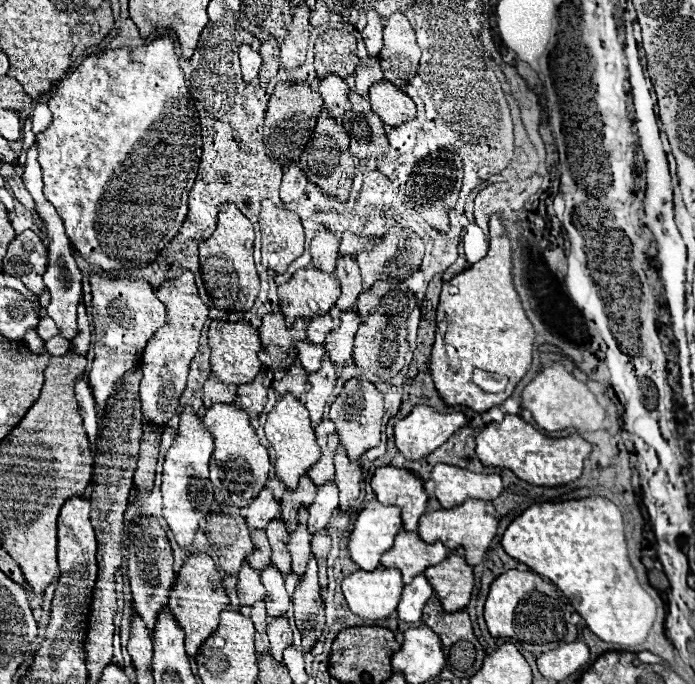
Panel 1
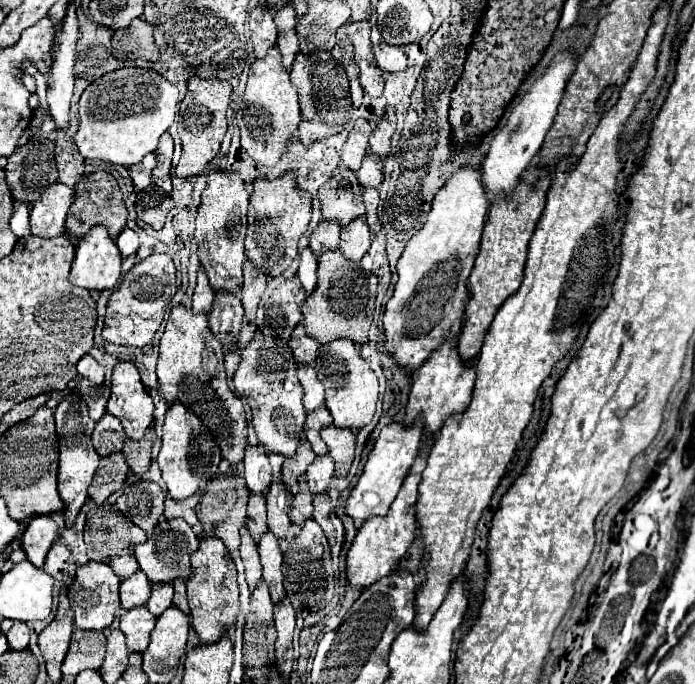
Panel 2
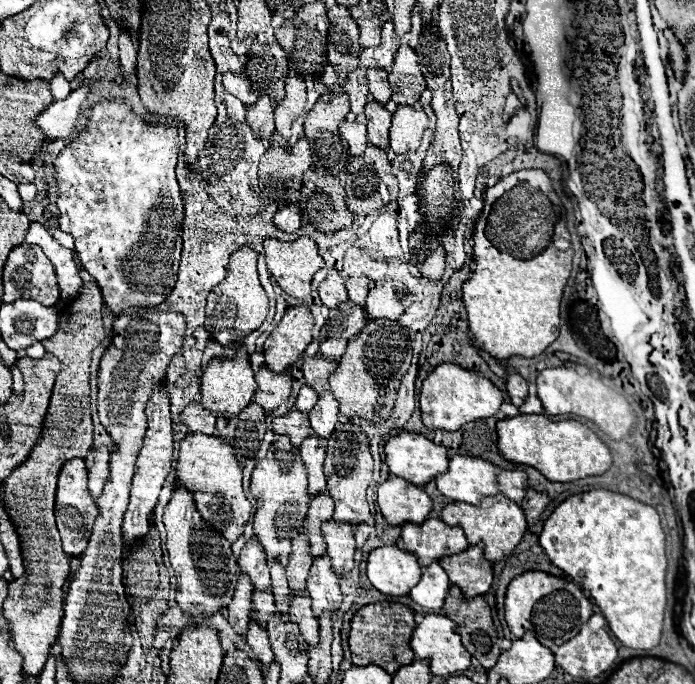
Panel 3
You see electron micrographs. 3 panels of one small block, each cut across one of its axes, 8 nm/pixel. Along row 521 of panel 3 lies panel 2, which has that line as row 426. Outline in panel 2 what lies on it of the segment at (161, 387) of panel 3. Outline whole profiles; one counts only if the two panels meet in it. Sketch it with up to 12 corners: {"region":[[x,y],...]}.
{"region":[[132,362],[114,366],[108,414],[140,440],[154,402]]}

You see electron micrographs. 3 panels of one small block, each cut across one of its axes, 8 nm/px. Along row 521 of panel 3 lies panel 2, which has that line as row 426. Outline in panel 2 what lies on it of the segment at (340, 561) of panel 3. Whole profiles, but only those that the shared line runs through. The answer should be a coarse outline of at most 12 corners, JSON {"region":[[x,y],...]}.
{"region":[[336,426],[322,440],[336,462],[336,476],[346,478],[354,458],[354,432]]}

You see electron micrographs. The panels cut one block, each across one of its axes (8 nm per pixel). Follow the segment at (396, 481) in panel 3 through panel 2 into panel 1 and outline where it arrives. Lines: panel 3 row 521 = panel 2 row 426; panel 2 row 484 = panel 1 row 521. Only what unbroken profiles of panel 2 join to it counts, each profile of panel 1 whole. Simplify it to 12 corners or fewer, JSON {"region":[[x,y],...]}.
{"region":[[370,500],[348,538],[358,570],[376,570],[400,528],[400,508]]}

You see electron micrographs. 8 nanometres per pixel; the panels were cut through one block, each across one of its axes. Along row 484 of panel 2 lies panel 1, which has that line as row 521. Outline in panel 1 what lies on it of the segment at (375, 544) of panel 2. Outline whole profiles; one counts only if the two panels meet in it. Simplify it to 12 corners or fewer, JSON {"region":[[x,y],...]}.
{"region":[[374,472],[382,504],[402,508],[404,530],[418,528],[428,494],[414,472]]}

